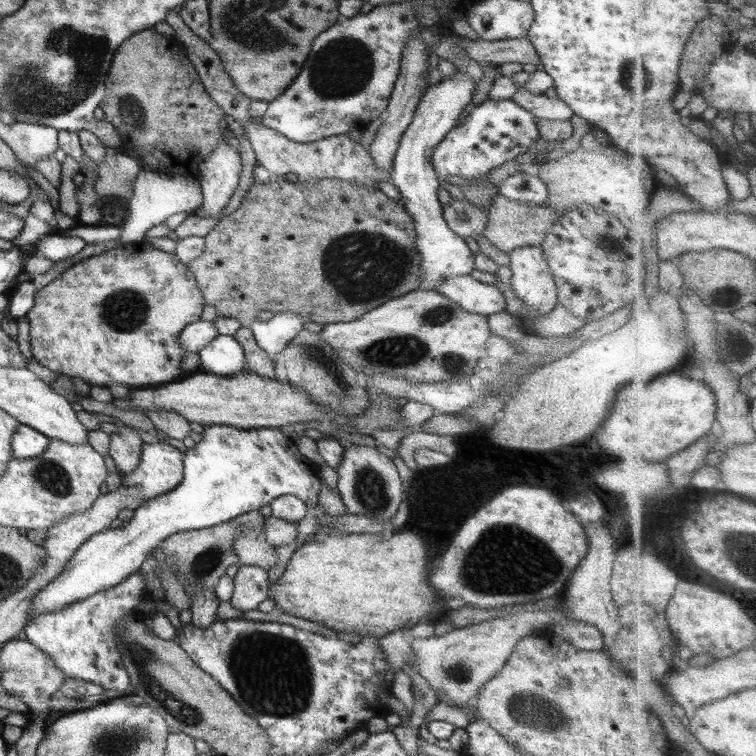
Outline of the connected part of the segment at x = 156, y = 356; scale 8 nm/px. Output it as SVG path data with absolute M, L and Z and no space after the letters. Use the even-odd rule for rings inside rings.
M139 242L123 244L117 248L104 251L100 255L86 258L79 263L72 265L65 272L59 274L52 282L44 286L40 290L36 290L34 294L34 306L28 310L26 317L30 326L30 348L34 359L40 365L53 370L53 372L64 374L70 378L76 377L84 380L91 385L100 385L107 387L111 382L119 382L126 384L129 388L156 387L165 383L174 382L183 376L182 360L184 360L184 351L180 345L179 337L182 330L186 326L200 320L200 315L205 307L204 297L195 276L188 270L188 266L184 264L174 253L167 253L154 248L149 243Z

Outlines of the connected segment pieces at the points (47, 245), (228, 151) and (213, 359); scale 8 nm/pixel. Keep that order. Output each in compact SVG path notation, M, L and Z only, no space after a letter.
M60 233L41 236L35 243L35 254L48 260L64 260L78 254L87 243L80 237L65 237Z
M228 140L220 142L206 158L200 162L199 182L203 195L200 208L208 218L218 218L224 207L238 189L238 179L242 170L240 154Z
M219 335L199 352L199 370L216 376L234 376L247 370L244 347L232 336Z

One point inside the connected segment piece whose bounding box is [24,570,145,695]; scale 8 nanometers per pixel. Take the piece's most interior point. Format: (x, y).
(81, 639)

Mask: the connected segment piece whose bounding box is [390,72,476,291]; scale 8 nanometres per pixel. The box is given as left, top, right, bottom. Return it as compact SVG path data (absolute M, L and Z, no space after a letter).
M462 72L456 74L456 77L452 77L451 80L443 78L438 84L431 85L421 96L414 111L412 123L400 139L390 171L390 181L398 188L402 196L402 206L408 210L414 230L418 234L416 252L418 252L418 258L420 258L418 264L422 270L422 281L419 285L427 291L436 291L438 284L444 278L470 274L475 268L475 254L464 239L450 229L443 217L443 205L437 196L438 186L442 180L438 178L438 173L434 170L430 159L434 148L455 127L464 107L472 102L475 88L476 83L467 76L467 73Z

